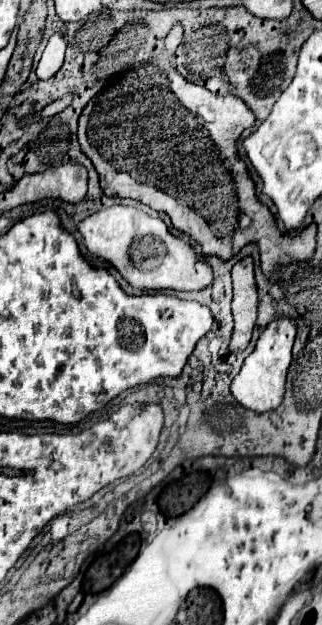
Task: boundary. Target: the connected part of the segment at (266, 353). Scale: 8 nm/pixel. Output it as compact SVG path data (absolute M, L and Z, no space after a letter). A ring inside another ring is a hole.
M275 318L257 338L255 350L245 358L241 372L231 382L231 394L233 398L251 412L267 412L275 410L285 394L285 376L287 368L291 364L291 348L295 340L295 322L289 318Z

